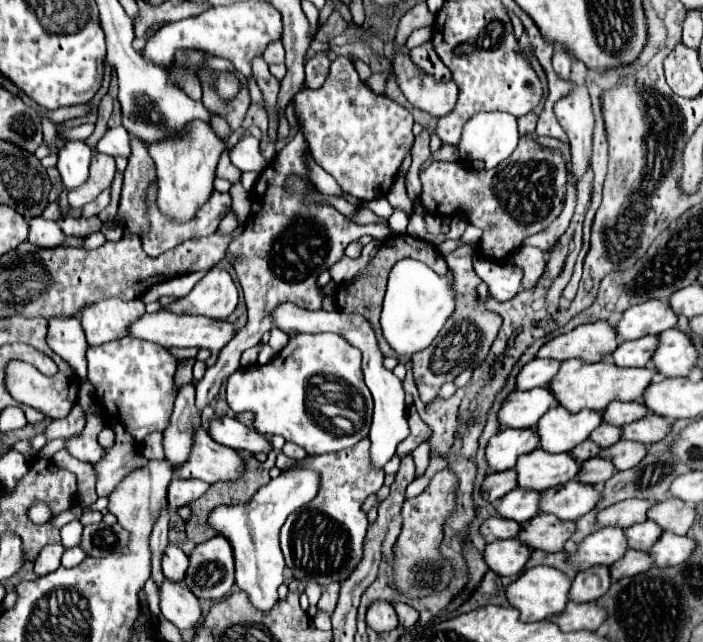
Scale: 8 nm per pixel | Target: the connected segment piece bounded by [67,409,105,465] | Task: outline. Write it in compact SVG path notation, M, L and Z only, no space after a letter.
M85 411L87 417L87 425L83 429L83 433L79 433L77 437L71 437L67 441L67 451L77 457L79 461L91 463L95 465L95 461L99 461L99 457L103 457L105 449L101 445L97 445L97 435L99 435L99 427L103 427L103 419L97 417L93 411Z

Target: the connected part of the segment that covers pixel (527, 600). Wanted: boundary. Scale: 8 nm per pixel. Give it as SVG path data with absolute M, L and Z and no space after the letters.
M533 567L527 569L517 581L513 581L507 587L507 599L513 607L521 611L521 619L529 623L529 621L541 621L559 615L569 603L569 589L571 589L571 581L563 571L553 567Z

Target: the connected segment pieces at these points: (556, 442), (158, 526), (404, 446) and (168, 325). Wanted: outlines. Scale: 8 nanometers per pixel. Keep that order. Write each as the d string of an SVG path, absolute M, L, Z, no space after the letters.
M553 407L537 423L535 431L541 441L539 447L549 453L569 453L575 445L583 443L599 425L603 423L603 413L583 409L579 413L567 413L567 409Z
M163 509L151 533L151 577L157 585L165 581L165 575L161 571L161 557L167 547L167 527L169 527L169 509Z
M409 409L409 427L411 427L409 437L397 447L397 455L399 457L411 455L417 445L421 445L427 437L431 437L431 429L421 421L421 417L417 415L415 409Z
M157 311L157 313L145 313L141 319L137 319L131 325L129 335L157 343L161 347L199 347L209 349L213 355L219 355L219 351L235 337L235 325L229 321L217 321L207 319L201 315L173 315L169 311Z

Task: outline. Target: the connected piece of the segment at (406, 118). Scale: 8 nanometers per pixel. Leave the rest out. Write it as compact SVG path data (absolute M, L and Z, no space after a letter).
M337 57L329 67L329 75L325 83L319 89L304 89L298 92L293 99L293 104L295 113L301 117L301 125L309 141L309 151L313 161L321 165L329 175L333 175L345 193L361 201L371 201L387 195L389 187L395 181L399 165L403 163L405 155L413 147L413 133L411 133L413 115L405 107L397 105L385 95L373 93L359 79L349 57Z

